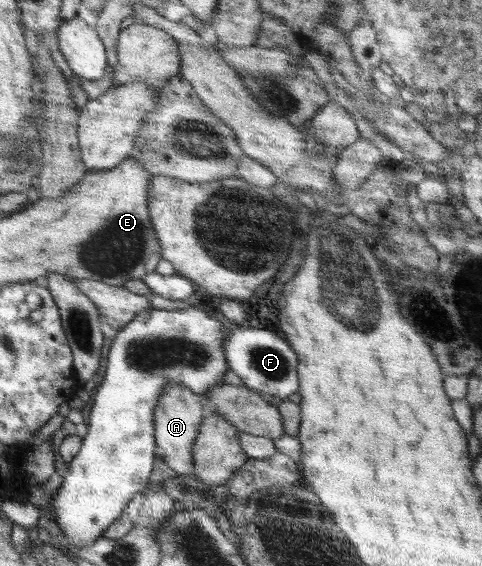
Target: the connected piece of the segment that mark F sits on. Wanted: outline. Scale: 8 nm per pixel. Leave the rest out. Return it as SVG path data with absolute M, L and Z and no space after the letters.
M246 325L232 326L231 330L226 330L224 355L226 355L227 368L237 374L249 390L258 392L258 394L274 401L288 401L288 396L298 391L298 368L300 366L298 355L281 333Z

